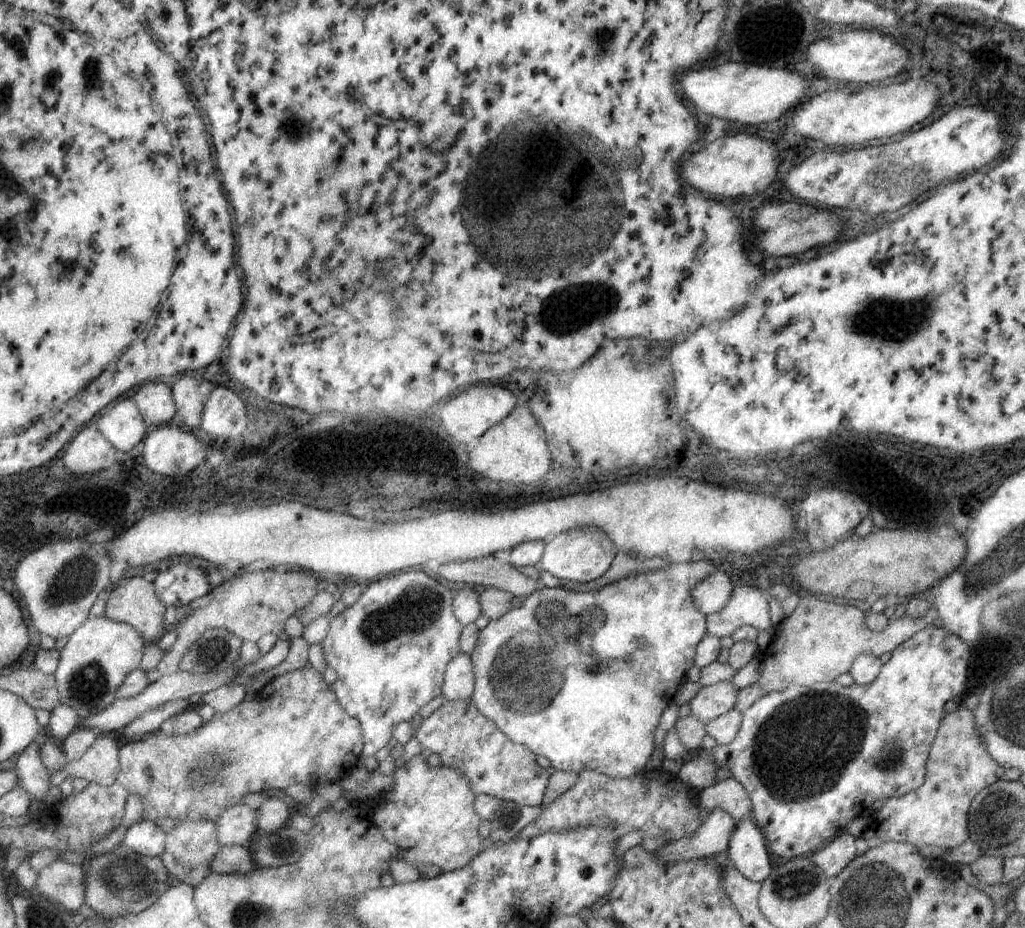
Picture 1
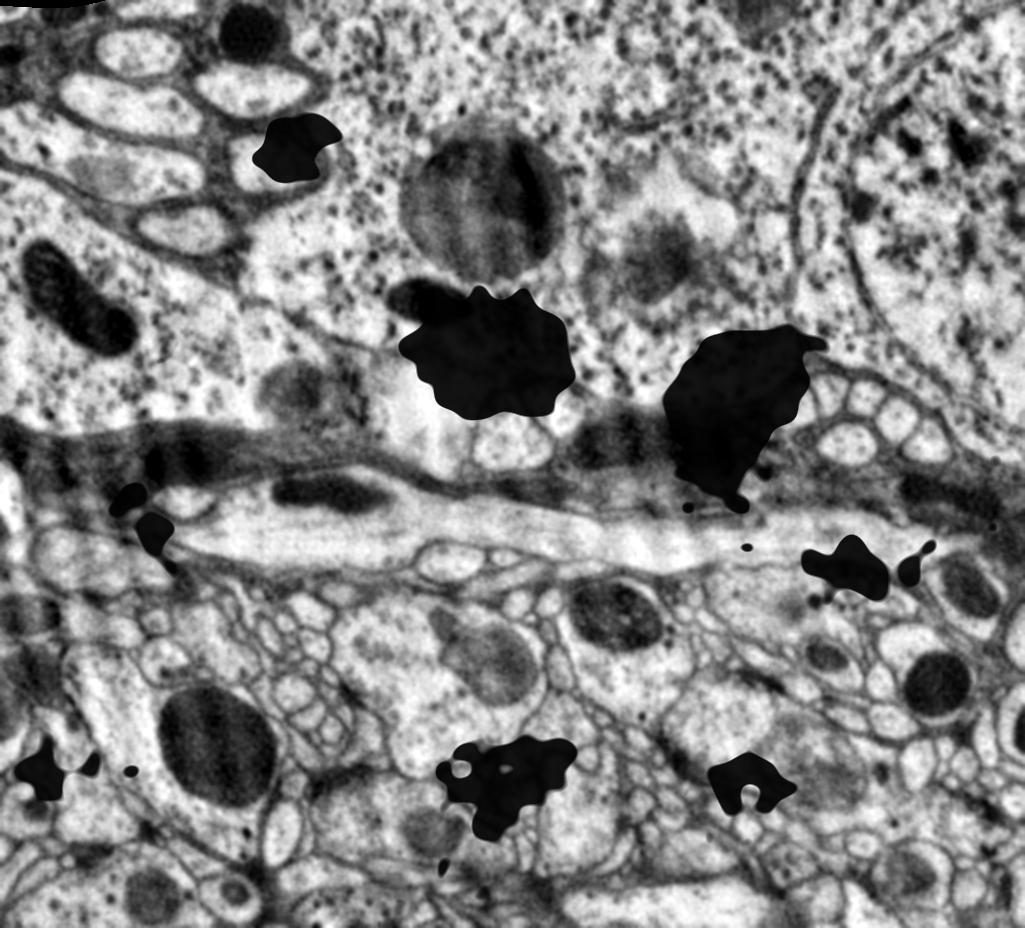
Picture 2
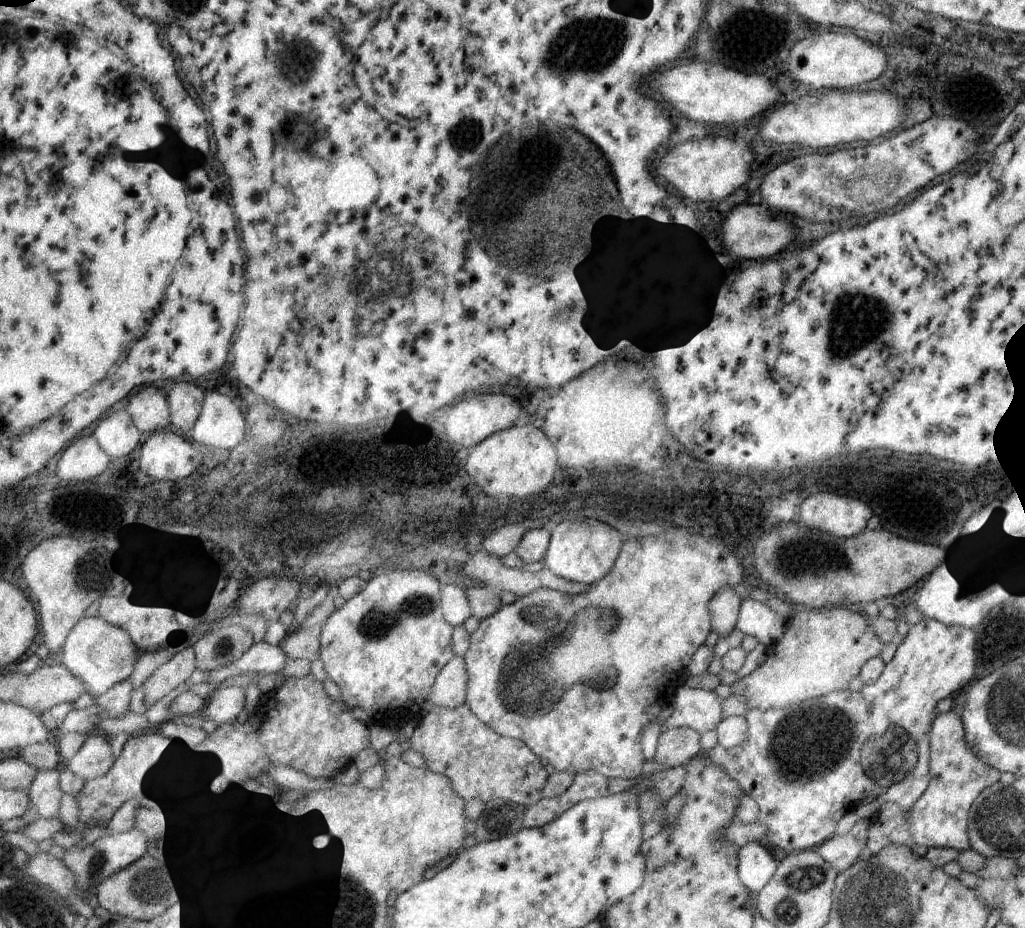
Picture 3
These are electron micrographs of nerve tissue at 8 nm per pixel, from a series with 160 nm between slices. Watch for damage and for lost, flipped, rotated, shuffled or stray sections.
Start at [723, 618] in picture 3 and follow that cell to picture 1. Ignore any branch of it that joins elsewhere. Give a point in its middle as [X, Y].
[710, 595]

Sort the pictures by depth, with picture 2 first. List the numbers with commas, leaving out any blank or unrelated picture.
2, 1, 3

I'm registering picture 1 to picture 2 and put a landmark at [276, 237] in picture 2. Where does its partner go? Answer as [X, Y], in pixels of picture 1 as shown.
[748, 237]

